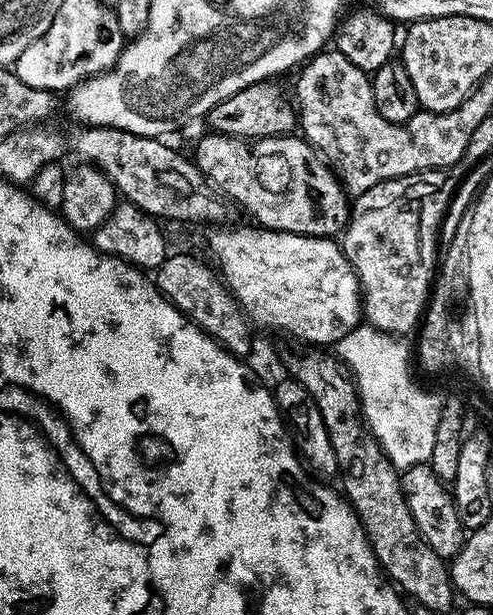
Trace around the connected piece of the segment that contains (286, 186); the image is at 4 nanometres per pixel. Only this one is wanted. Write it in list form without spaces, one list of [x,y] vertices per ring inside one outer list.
[[[290,133],[252,143],[235,135],[208,134],[191,151],[193,162],[220,194],[253,218],[254,224],[269,231],[322,237],[337,237],[344,232],[350,196],[332,166],[304,138]]]

